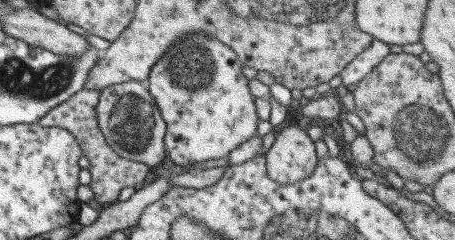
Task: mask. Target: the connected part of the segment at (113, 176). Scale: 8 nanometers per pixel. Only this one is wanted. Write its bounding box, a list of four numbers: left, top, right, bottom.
[36,89,149,203]

